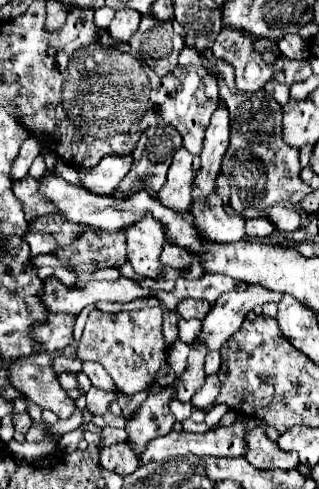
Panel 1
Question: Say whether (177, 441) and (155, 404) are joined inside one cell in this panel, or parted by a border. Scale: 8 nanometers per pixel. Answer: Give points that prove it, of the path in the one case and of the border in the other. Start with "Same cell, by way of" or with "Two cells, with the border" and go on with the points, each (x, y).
Two cells, with the border (139, 457), (147, 449), (147, 446), (154, 439), (157, 439), (161, 436), (166, 436), (167, 434), (170, 434), (173, 431)

